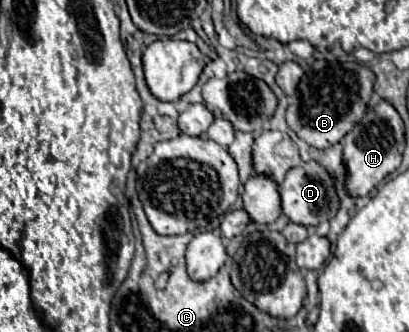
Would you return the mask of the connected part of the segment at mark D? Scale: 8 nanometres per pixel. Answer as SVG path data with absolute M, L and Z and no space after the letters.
M316 160L304 162L302 166L294 166L288 170L282 186L280 186L282 210L292 222L300 222L302 226L318 226L322 220L332 220L340 208L340 198L334 188L334 176Z

